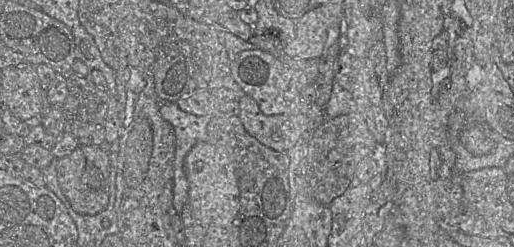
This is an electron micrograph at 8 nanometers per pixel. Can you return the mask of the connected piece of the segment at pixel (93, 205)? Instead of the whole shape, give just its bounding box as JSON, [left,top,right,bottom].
[57,145,110,216]

